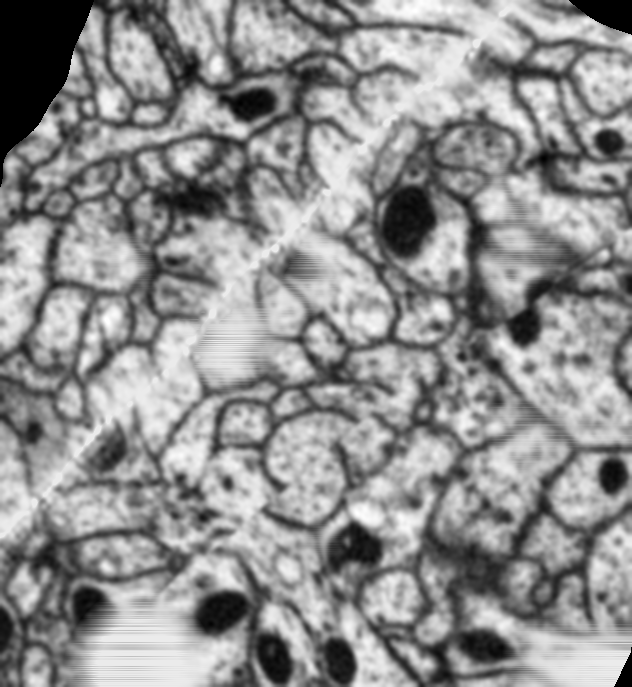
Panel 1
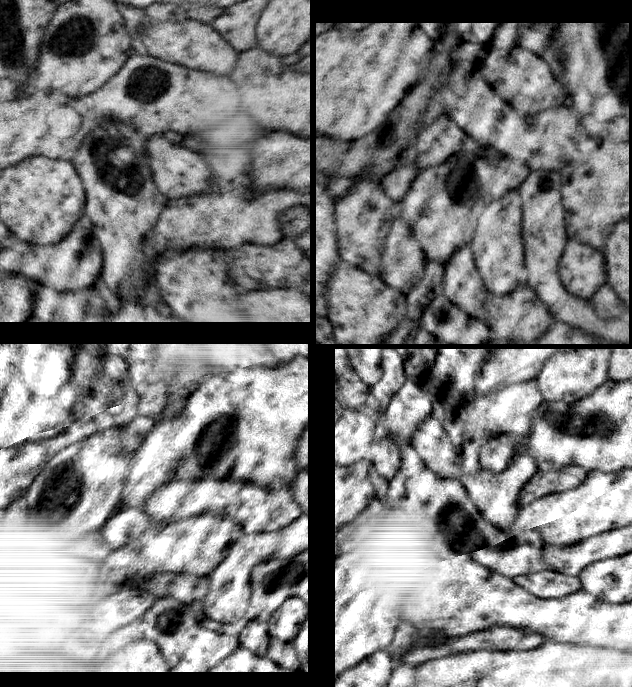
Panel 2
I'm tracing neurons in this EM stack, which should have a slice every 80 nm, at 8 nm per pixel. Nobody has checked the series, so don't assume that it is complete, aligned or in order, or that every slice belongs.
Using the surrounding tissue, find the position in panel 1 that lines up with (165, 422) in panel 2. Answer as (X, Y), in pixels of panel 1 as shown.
(479, 300)

